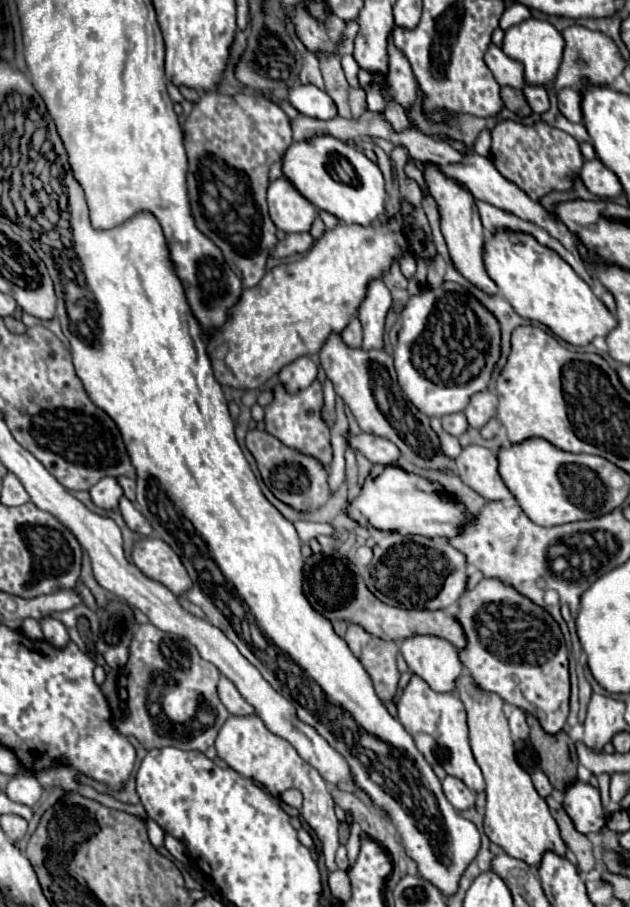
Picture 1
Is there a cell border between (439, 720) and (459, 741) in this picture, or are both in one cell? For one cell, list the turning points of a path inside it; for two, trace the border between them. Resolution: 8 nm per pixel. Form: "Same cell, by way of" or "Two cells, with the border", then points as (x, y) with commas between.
Same cell, by way of (447, 732)

